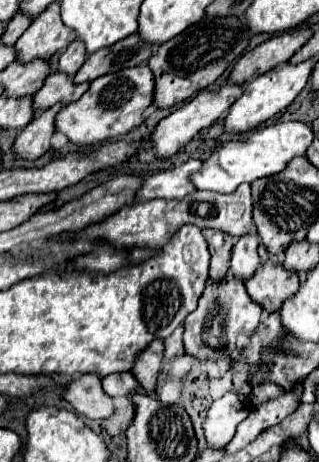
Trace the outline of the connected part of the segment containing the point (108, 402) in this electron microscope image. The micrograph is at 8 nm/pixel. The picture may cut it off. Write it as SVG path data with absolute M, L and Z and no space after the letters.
M94 373L72 379L64 397L88 419L106 419L114 413L114 401L106 395L102 389L102 379Z

